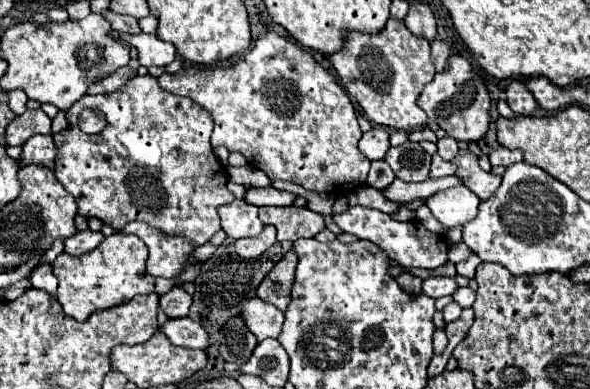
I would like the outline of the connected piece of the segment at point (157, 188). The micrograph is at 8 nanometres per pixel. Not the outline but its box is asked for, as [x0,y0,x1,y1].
[53,74,234,246]

